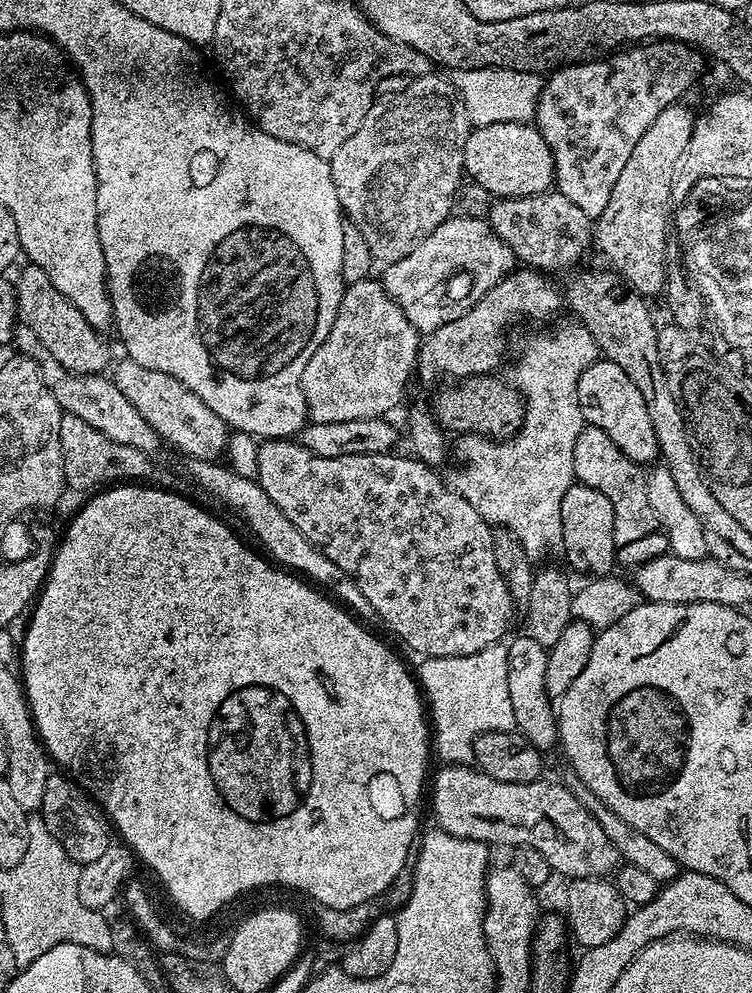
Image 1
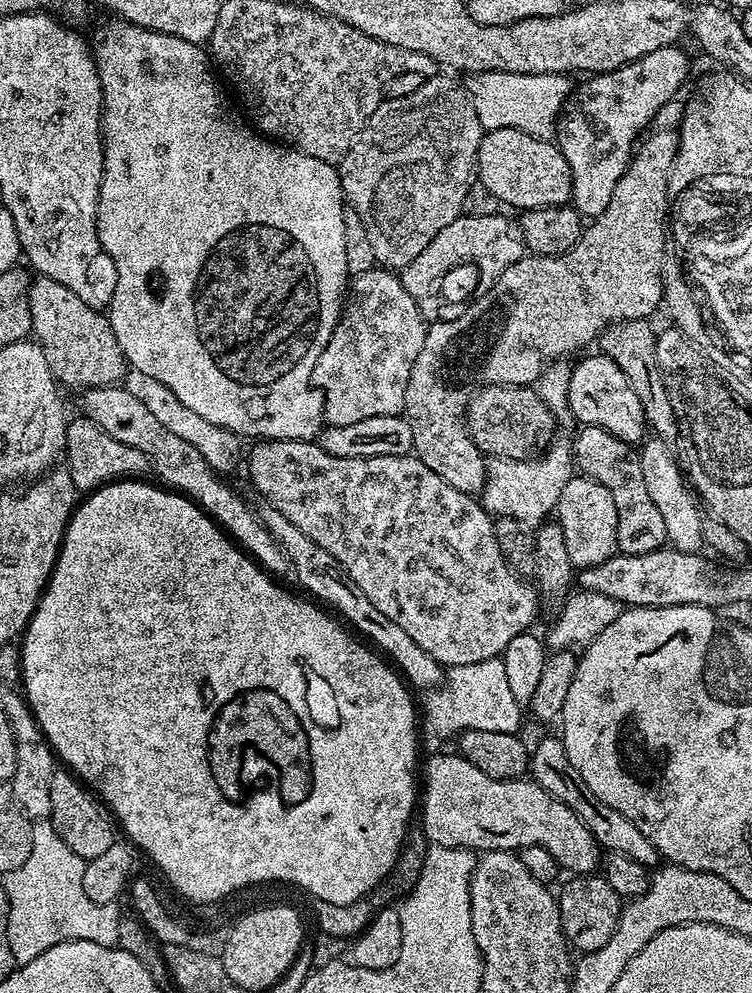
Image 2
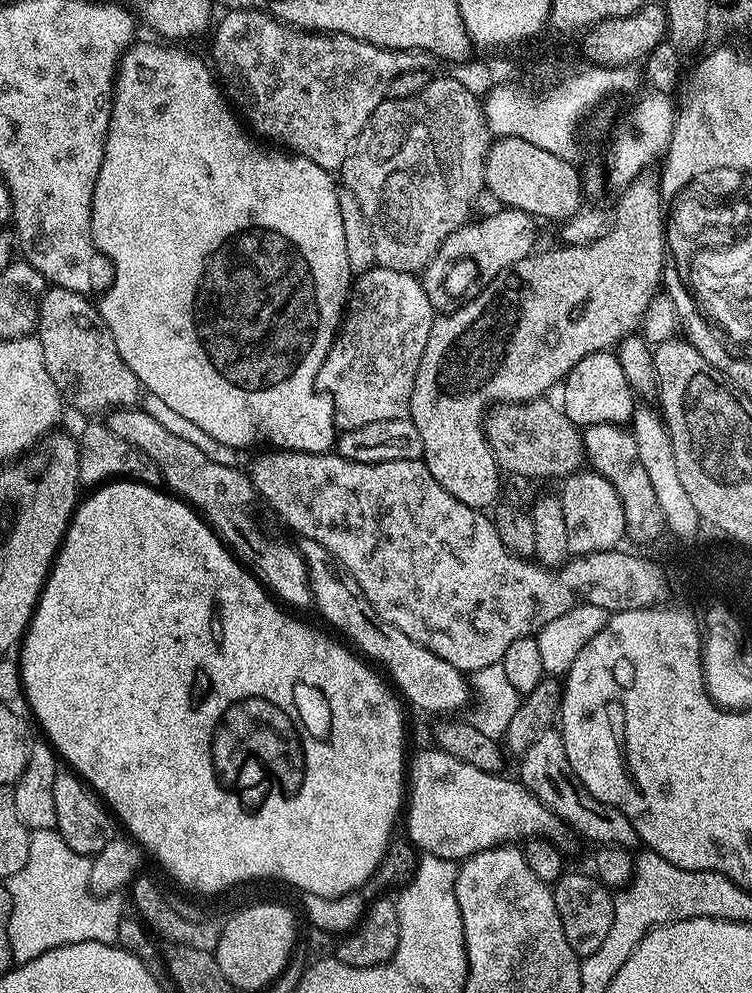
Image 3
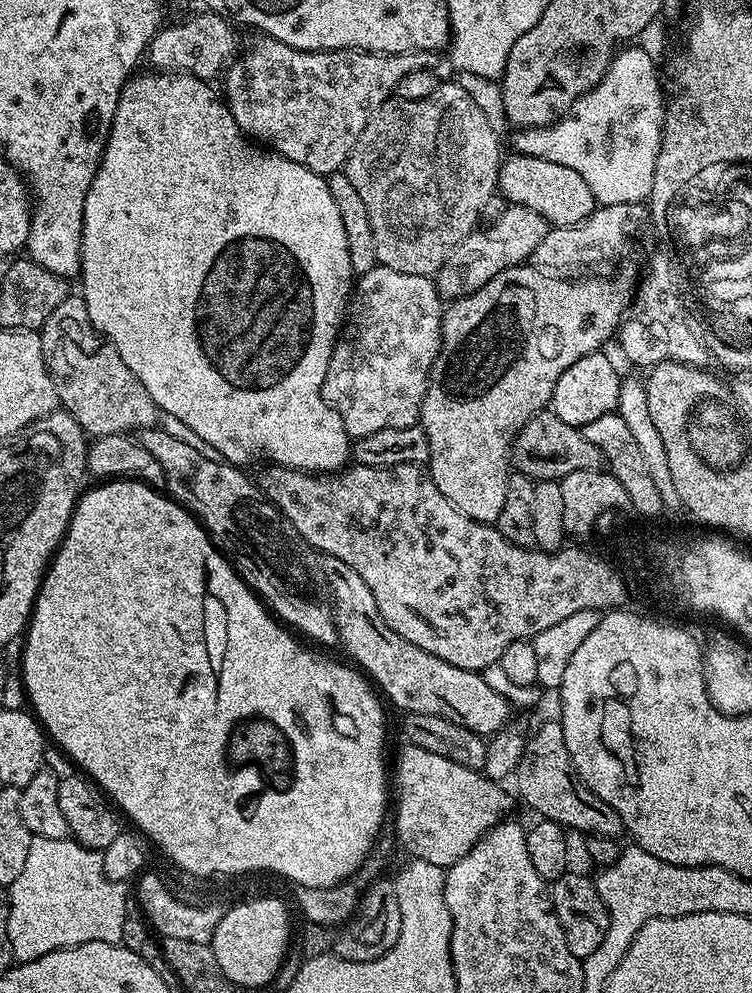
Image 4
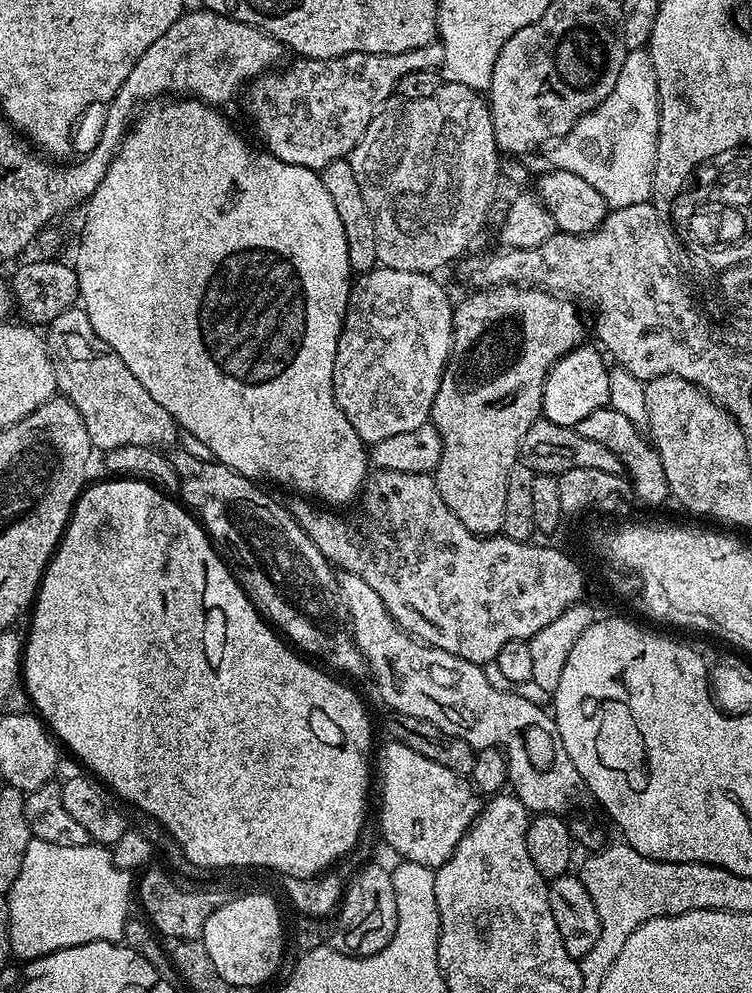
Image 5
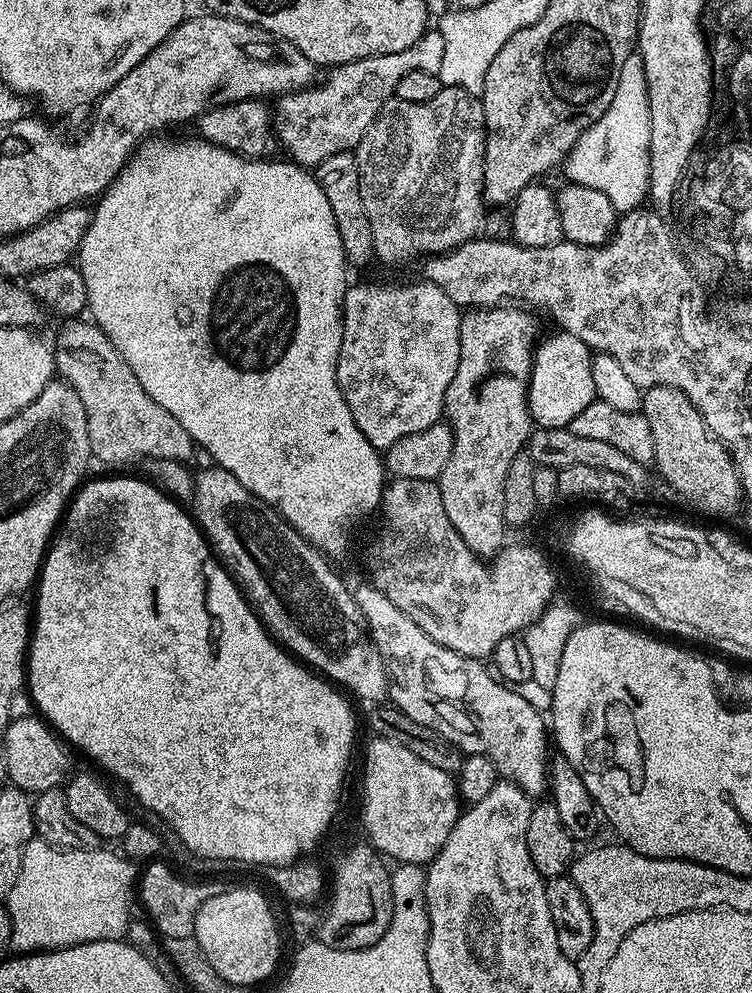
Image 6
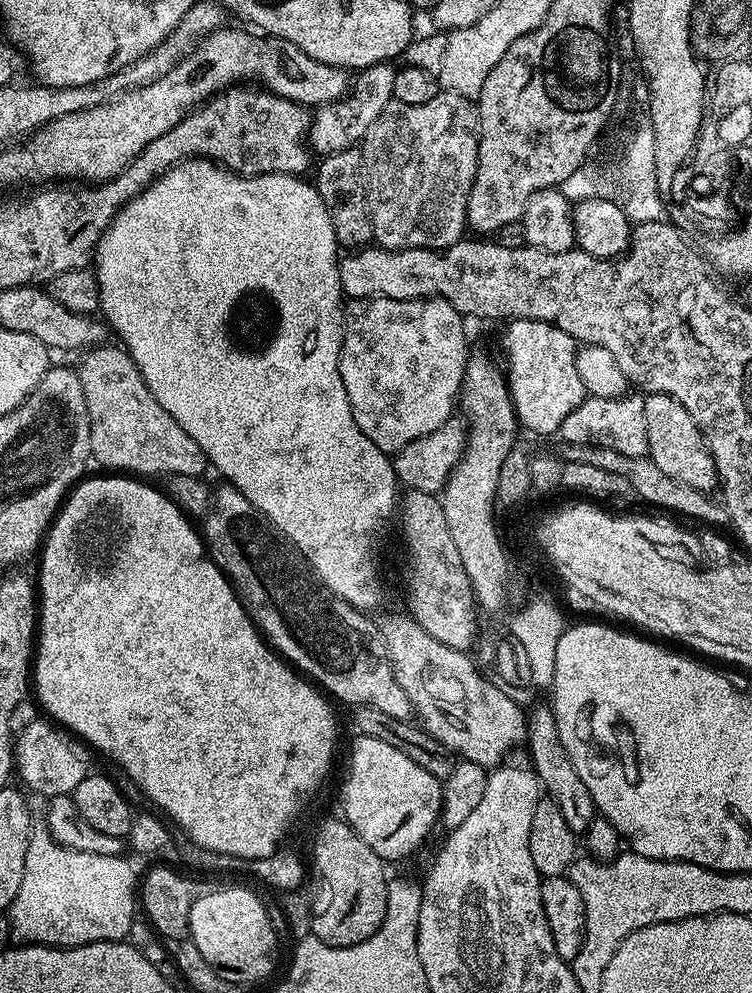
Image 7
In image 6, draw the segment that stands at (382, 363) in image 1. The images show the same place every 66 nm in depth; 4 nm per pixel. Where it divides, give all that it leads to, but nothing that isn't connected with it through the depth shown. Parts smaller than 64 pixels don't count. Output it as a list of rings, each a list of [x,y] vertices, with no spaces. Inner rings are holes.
[[[427,282],[420,284],[356,284],[353,283],[344,295],[344,325],[342,326],[342,346],[338,350],[338,366],[336,381],[342,390],[342,398],[346,398],[346,406],[350,406],[350,414],[354,414],[354,422],[358,422],[358,430],[366,434],[366,438],[377,450],[386,450],[398,442],[398,438],[406,438],[406,434],[418,434],[418,430],[426,430],[426,426],[441,423],[444,416],[444,399],[446,390],[450,390],[450,382],[454,380],[454,370],[458,370],[458,350],[460,349],[461,309],[438,286]]]

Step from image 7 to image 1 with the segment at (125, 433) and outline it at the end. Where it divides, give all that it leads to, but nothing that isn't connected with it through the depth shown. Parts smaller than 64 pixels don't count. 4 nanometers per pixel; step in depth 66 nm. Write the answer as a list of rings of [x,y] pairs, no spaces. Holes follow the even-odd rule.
[[[31,262],[25,265],[20,272],[20,277],[15,277],[14,280],[16,307],[20,314],[24,314],[23,323],[30,330],[34,330],[34,334],[43,342],[44,348],[50,350],[67,367],[68,372],[103,373],[104,367],[108,368],[110,364],[105,337],[97,332],[94,326],[90,326],[90,322],[86,322],[86,318],[82,316],[82,310],[78,310],[78,306],[71,304],[60,293],[58,286],[50,282],[44,268]]]

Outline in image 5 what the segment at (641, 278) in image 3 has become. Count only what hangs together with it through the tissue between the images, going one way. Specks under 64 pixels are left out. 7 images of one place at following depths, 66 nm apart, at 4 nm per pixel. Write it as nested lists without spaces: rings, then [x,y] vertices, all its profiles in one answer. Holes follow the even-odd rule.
[[[497,284],[491,288],[472,290],[469,293],[461,304],[457,303],[453,307],[452,349],[444,367],[442,382],[438,386],[438,394],[434,394],[430,423],[436,427],[442,438],[442,458],[438,462],[434,475],[438,494],[442,498],[442,502],[446,502],[446,506],[450,506],[454,518],[458,518],[458,522],[462,522],[462,526],[466,526],[466,530],[470,530],[475,536],[494,536],[502,529],[502,514],[506,514],[506,482],[510,479],[510,470],[520,460],[522,438],[526,438],[526,430],[530,430],[532,423],[541,419],[542,416],[542,394],[544,393],[544,383],[548,380],[548,371],[567,352],[572,352],[585,343],[584,324],[580,321],[579,314],[576,313],[577,305],[573,301],[546,292],[543,288],[519,284]]]

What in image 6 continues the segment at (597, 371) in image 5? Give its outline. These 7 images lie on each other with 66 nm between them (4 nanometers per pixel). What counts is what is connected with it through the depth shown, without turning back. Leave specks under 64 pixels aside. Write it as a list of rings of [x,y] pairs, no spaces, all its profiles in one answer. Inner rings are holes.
[[[563,330],[553,331],[553,336],[548,336],[539,341],[532,358],[532,375],[528,377],[528,409],[532,415],[533,425],[540,428],[568,428],[586,406],[590,406],[596,399],[594,388],[594,374],[592,373],[593,349],[582,342],[582,338],[574,338],[574,334]]]

